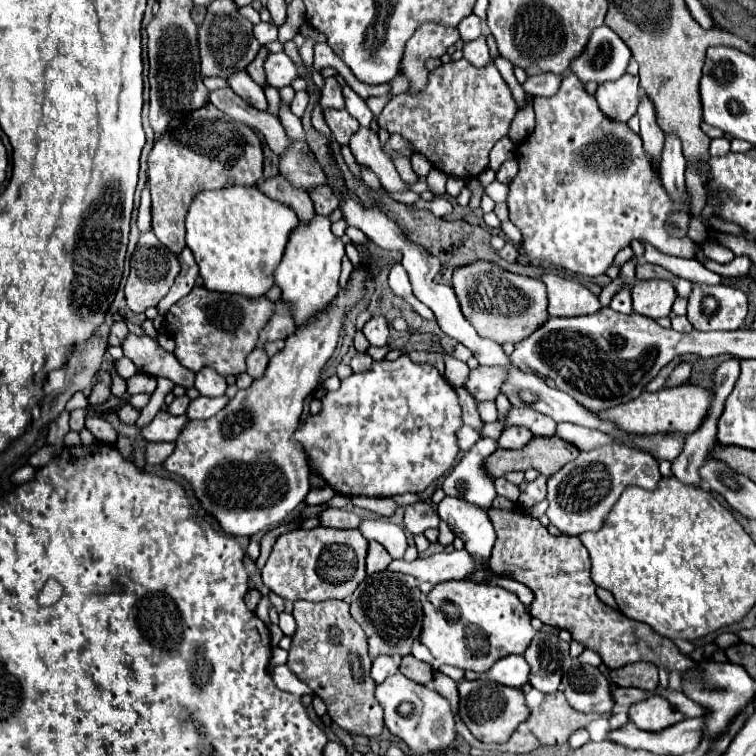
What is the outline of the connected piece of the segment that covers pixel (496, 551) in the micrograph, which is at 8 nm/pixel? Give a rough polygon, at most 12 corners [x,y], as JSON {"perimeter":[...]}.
{"perimeter":[[521,507],[489,509],[495,575],[527,585],[529,613],[609,669],[695,661],[595,595],[577,537]]}

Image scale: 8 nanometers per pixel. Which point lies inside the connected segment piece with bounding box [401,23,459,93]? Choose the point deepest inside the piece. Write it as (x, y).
(429, 40)

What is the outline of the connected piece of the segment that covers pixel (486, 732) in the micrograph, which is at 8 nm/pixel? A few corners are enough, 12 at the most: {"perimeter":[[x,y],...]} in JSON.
{"perimeter":[[459,683],[459,715],[475,739],[505,743],[529,717],[519,689]]}

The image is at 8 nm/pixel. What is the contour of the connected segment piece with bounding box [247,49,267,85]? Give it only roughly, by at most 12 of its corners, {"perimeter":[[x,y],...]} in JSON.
{"perimeter":[[261,49],[255,61],[247,67],[249,77],[257,85],[265,85],[263,57],[267,49]]}

